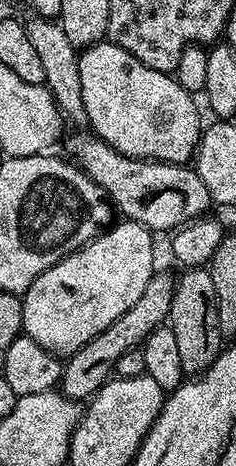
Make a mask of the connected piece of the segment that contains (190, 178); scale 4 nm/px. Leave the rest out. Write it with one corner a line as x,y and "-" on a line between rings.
92,133
66,138
66,156
95,181
109,197
110,204
122,211
131,223
143,225
154,233
172,233
193,220
202,218
211,207
207,185
199,173
184,163
156,163
154,159
129,159

